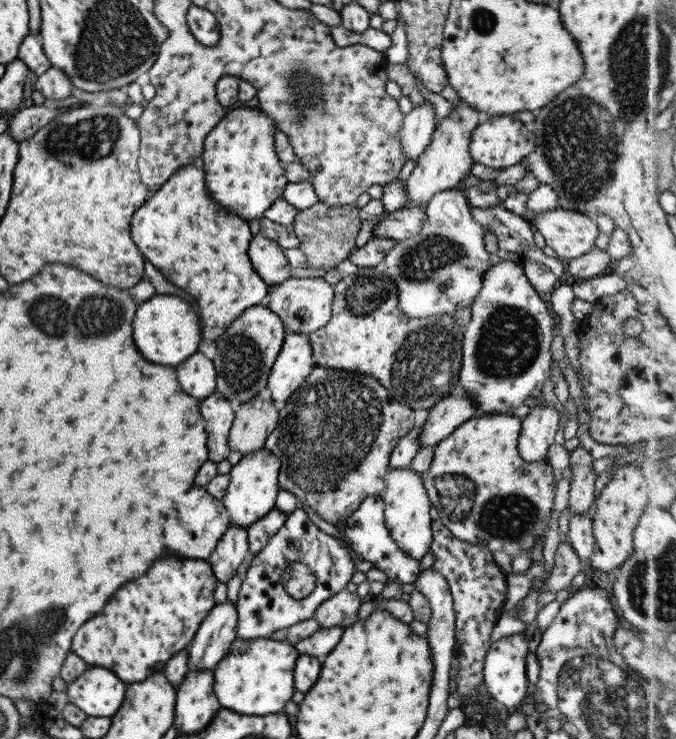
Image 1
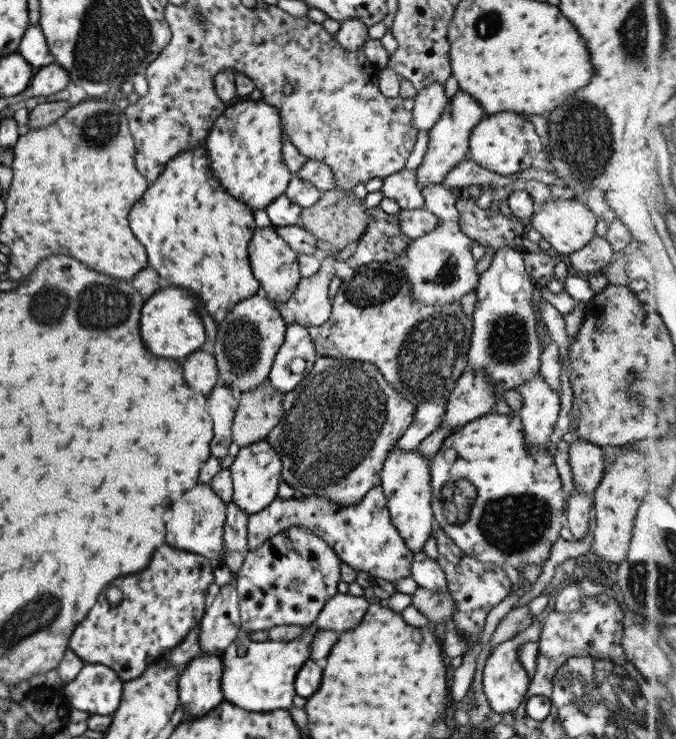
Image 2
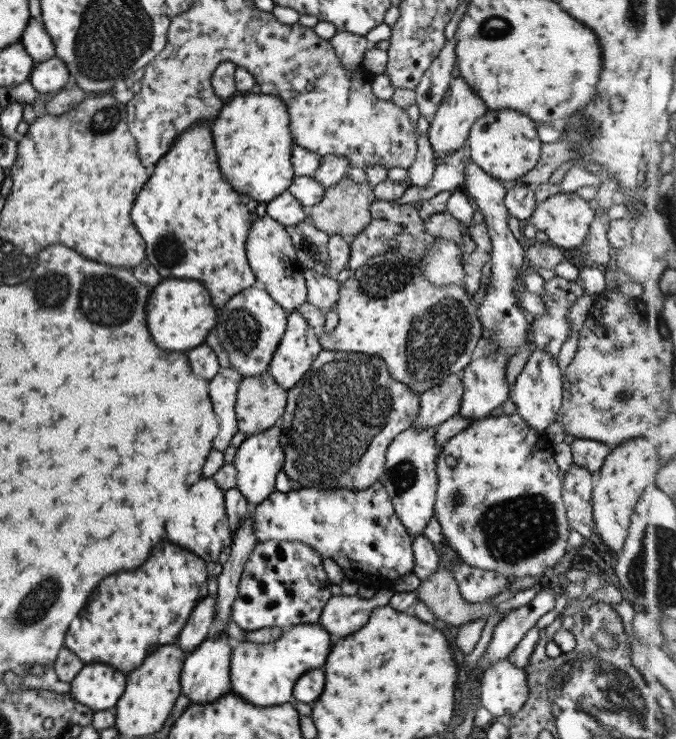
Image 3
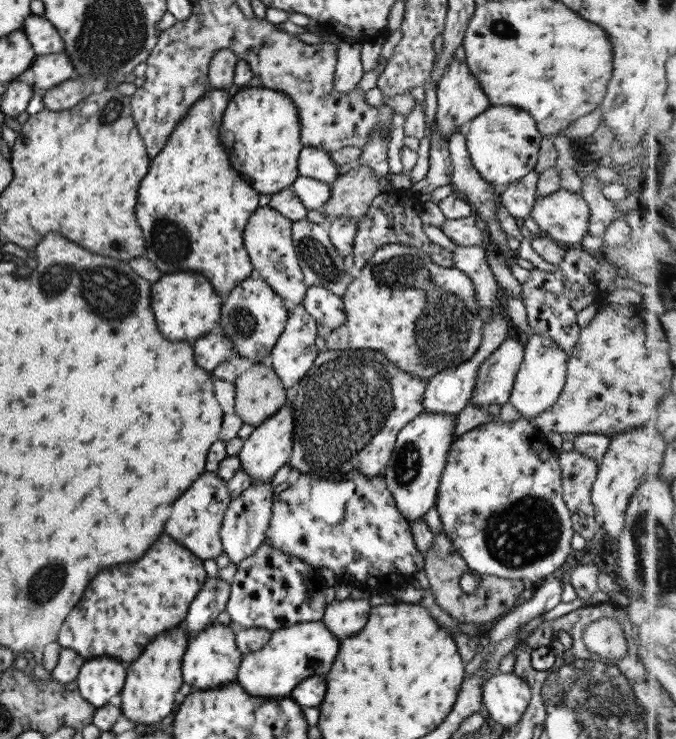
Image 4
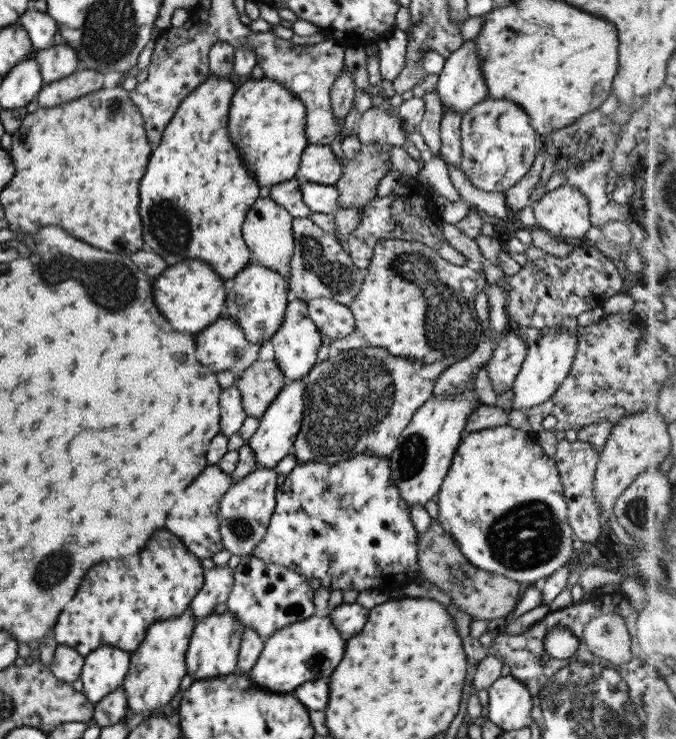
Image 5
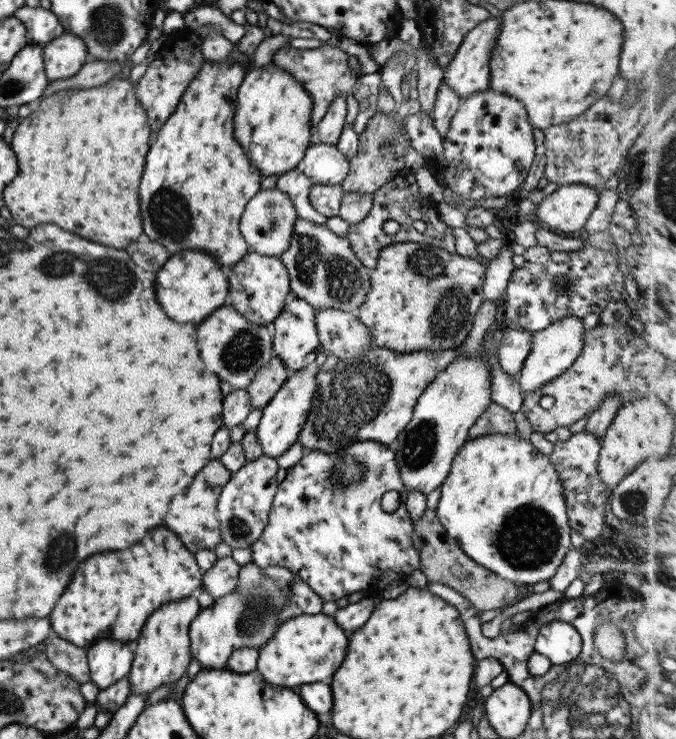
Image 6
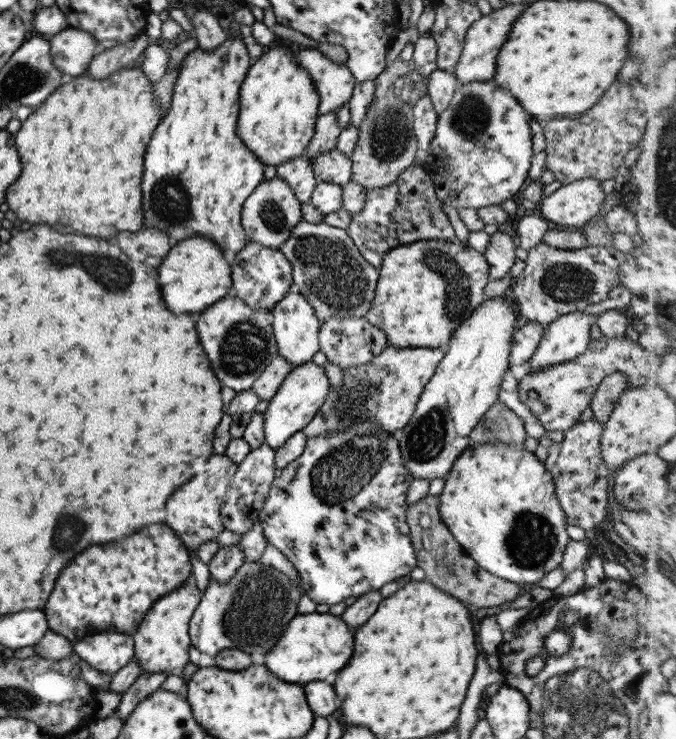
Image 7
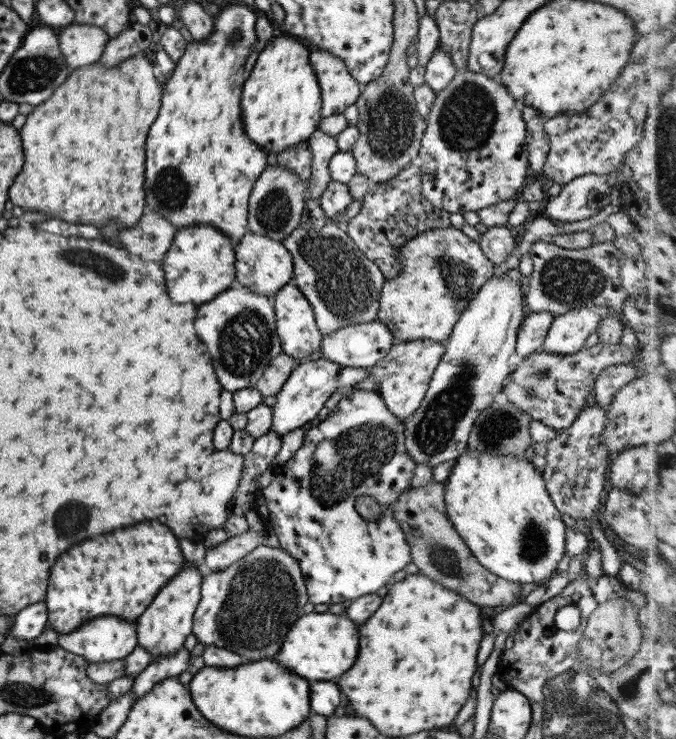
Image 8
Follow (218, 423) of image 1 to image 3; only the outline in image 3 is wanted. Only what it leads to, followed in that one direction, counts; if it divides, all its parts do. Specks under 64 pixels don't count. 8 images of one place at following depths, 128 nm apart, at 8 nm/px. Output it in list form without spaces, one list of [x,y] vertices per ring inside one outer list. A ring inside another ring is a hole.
[[[215,374],[208,381],[208,394],[219,422],[219,430],[212,440],[212,448],[223,452],[229,446],[229,440],[238,431],[234,404],[238,382]]]

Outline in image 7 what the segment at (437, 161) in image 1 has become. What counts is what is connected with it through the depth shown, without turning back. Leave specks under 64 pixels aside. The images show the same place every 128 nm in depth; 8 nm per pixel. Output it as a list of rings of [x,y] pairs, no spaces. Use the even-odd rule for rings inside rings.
[[[521,2],[521,4],[507,4],[499,9],[492,10],[487,15],[481,15],[481,18],[469,25],[465,33],[461,54],[455,66],[453,66],[453,74],[459,85],[492,80],[495,74],[495,61],[501,44],[507,39],[507,32],[511,29],[511,23],[527,5],[528,3],[525,2]]]

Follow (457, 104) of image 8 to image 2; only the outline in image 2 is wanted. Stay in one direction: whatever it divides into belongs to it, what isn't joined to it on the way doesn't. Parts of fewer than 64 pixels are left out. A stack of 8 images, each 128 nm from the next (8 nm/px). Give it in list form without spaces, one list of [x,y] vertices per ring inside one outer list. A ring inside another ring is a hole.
[[[499,112],[485,115],[471,130],[468,138],[468,158],[480,168],[505,176],[530,167],[539,152],[543,152],[544,140],[534,132],[534,127],[519,114]]]

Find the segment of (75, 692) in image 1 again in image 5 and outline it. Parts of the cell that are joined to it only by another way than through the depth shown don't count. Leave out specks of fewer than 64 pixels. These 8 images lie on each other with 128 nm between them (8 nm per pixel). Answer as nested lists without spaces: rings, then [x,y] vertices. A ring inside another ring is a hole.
[[[99,646],[84,656],[79,680],[86,700],[95,705],[107,692],[123,686],[128,671],[130,653],[113,646]]]

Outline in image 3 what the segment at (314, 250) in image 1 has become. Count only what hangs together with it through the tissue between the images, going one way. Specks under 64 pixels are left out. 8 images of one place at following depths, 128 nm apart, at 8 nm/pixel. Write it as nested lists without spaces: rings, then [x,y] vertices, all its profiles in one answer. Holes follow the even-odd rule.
[[[344,176],[334,185],[324,190],[322,199],[306,209],[305,222],[321,230],[329,238],[338,235],[351,239],[362,232],[370,222],[370,204],[374,201],[373,190],[366,181],[355,182]]]

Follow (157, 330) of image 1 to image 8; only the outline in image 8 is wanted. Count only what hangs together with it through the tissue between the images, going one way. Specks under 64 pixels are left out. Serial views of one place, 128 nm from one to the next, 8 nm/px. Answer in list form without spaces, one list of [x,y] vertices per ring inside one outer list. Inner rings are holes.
[[[194,225],[175,231],[171,244],[161,260],[165,272],[165,288],[171,302],[205,304],[219,292],[233,286],[235,274],[234,243],[209,226]]]

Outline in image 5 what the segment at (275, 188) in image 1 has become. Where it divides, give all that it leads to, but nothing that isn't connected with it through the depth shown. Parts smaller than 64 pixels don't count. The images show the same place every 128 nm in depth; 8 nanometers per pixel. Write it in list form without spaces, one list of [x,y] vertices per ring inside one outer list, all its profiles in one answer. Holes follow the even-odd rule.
[[[249,76],[234,90],[227,114],[227,136],[258,187],[270,188],[295,177],[300,156],[308,145],[304,123],[304,105],[275,80]]]

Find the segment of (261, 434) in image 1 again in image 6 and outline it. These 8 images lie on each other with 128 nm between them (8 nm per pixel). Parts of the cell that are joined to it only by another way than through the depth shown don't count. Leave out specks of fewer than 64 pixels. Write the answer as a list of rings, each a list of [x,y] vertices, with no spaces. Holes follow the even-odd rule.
[[[276,357],[271,358],[266,364],[259,367],[245,388],[249,402],[251,402],[251,409],[261,410],[279,390],[288,373],[287,368]]]

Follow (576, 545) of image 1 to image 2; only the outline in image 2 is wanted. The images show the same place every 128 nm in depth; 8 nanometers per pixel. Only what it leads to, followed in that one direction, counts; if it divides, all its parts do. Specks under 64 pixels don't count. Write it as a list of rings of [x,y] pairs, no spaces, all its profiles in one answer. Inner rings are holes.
[[[573,488],[566,498],[567,504],[565,526],[570,530],[573,538],[577,541],[586,540],[589,530],[589,508],[591,497]]]

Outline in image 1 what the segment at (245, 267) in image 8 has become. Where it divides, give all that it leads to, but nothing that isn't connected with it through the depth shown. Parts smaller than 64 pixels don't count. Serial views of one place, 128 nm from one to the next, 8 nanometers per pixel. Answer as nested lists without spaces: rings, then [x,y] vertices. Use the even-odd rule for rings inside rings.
[[[259,304],[245,308],[215,341],[215,355],[212,359],[215,371],[213,393],[229,402],[237,400],[241,404],[255,394],[265,392],[267,376],[275,363],[284,334],[281,319],[269,308]]]

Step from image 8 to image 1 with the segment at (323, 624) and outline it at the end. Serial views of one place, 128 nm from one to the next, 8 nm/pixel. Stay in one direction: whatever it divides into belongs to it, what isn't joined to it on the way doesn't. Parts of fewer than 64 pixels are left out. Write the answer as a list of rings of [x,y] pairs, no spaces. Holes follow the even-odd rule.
[[[235,638],[226,655],[212,670],[215,699],[220,707],[239,715],[265,716],[279,712],[293,694],[291,670],[297,655],[297,650],[285,641]]]

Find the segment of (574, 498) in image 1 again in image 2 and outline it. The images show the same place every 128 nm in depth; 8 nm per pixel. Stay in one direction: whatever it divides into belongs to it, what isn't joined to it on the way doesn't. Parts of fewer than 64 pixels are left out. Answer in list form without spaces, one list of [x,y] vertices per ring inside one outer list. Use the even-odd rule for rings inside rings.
[[[581,439],[569,443],[568,465],[575,490],[591,497],[604,468],[605,452],[601,447]]]

